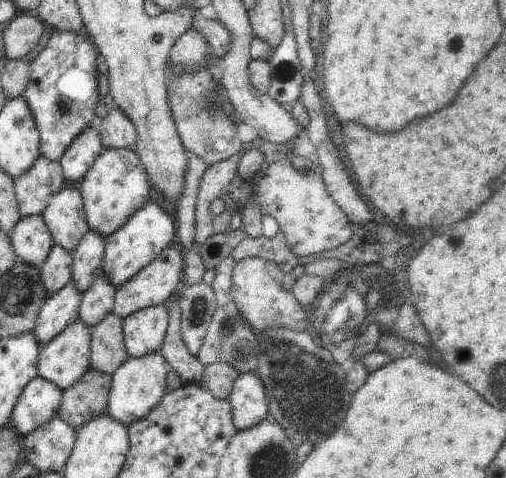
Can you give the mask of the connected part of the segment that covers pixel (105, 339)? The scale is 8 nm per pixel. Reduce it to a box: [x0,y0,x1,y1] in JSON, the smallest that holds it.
[90,312,128,376]

